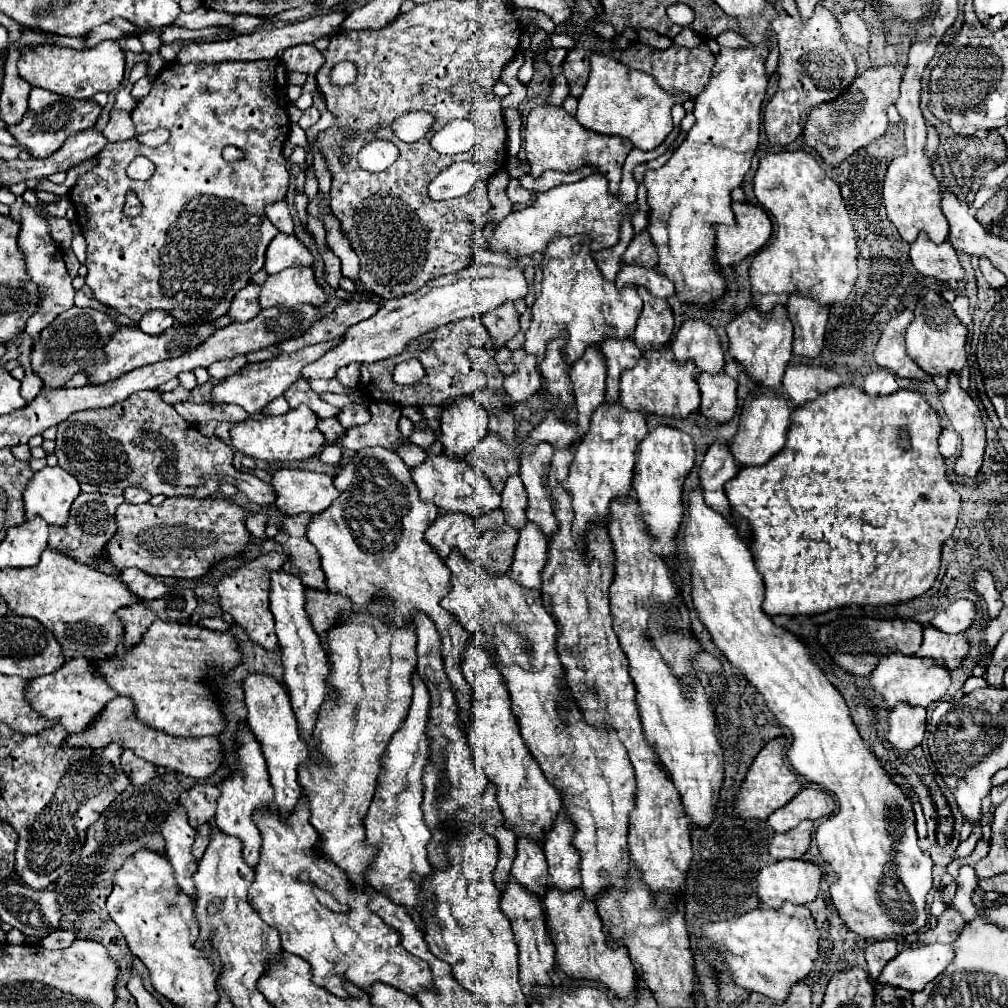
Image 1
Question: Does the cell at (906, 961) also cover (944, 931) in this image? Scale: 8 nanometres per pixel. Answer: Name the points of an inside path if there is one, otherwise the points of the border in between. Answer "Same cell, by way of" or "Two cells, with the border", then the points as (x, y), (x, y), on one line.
Two cells, with the border (920, 944), (925, 945), (939, 943), (942, 945), (951, 945)

